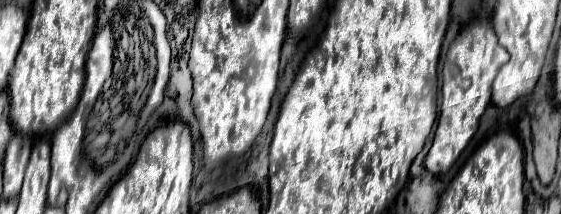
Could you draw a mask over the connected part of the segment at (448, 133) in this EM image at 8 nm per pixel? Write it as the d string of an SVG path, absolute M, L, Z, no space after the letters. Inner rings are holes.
M471 21L457 39L451 43L447 61L443 65L443 103L441 115L435 131L433 145L425 157L425 167L433 173L447 173L457 161L461 151L467 147L471 137L479 127L479 119L491 101L491 83L499 71L509 61L505 47L497 43L497 35L489 21Z

